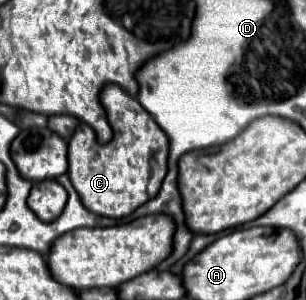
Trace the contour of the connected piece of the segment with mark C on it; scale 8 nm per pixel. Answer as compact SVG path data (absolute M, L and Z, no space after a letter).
M106 85L100 99L114 129L114 139L100 145L94 129L80 123L68 143L68 175L86 209L96 215L120 219L134 213L160 191L168 171L168 137L152 115L122 87Z

